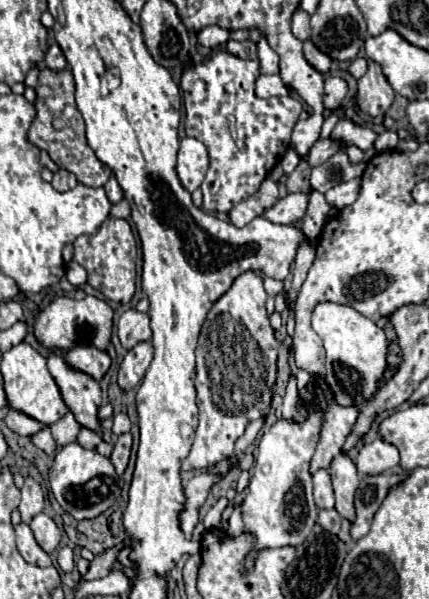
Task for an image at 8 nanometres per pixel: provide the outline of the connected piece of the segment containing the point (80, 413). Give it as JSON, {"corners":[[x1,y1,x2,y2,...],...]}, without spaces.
{"corners":[[60,354,48,356,48,370,54,376,60,394,64,398,64,404,74,414,76,422,100,434,100,418,98,418,98,408,102,400,100,384,94,378,68,368,68,364]]}

